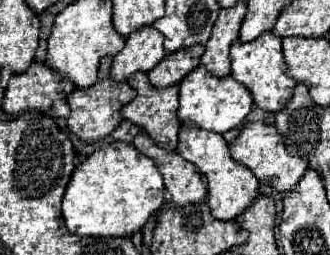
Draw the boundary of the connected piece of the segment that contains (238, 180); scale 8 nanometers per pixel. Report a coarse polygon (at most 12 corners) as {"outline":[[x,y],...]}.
{"outline":[[184,125],[178,149],[208,179],[214,219],[234,221],[258,197],[258,179],[228,143]]}

